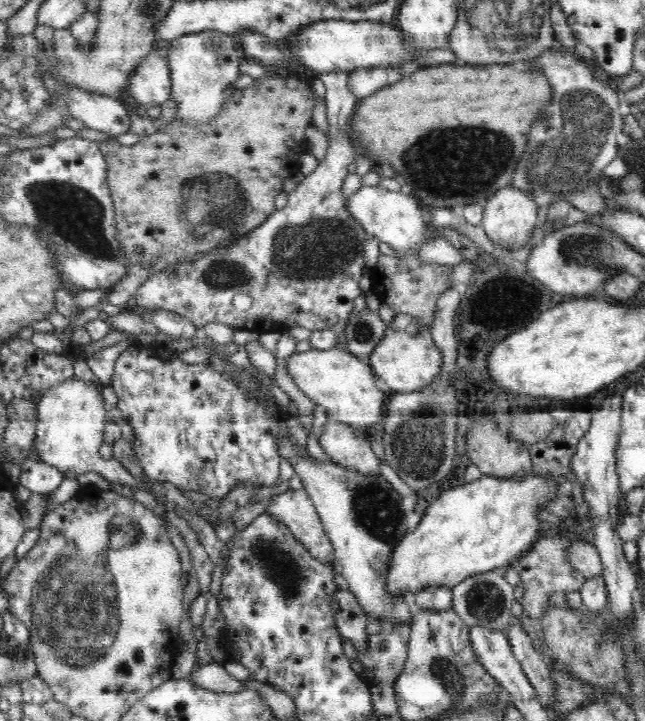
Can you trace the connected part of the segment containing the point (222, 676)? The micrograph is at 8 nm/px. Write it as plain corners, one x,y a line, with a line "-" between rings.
216,661
204,665
198,664
194,671
189,680
196,686
206,690
236,694
236,692
242,692
246,688
244,682
233,678
224,665

